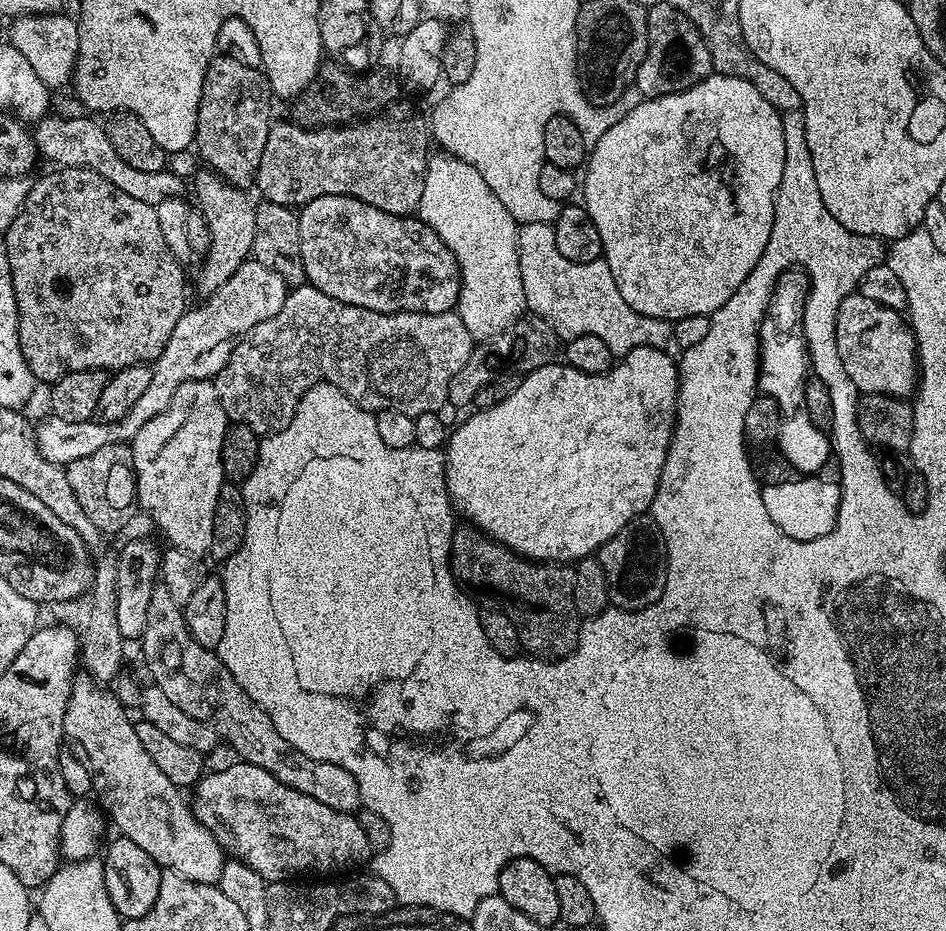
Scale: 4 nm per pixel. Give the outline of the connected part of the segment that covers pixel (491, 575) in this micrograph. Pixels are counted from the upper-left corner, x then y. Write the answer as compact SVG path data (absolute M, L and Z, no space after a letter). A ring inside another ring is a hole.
M471 526L457 527L452 533L452 555L450 567L458 577L459 583L468 586L472 583L476 588L485 588L490 595L496 596L498 608L505 612L510 622L514 622L514 630L518 630L520 647L527 655L538 660L561 660L576 648L580 640L582 617L574 606L574 574L575 567L571 563L557 564L543 560L525 560L516 552L510 551L504 544L491 540L487 534Z

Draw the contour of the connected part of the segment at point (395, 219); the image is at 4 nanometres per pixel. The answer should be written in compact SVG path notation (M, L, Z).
M326 194L299 209L305 281L338 302L375 312L453 311L460 302L455 254L415 215L395 216L358 198Z

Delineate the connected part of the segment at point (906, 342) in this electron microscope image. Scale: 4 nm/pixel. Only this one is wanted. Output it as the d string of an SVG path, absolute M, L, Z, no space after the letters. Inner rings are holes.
M858 290L842 298L836 315L836 345L838 358L842 358L846 374L850 374L850 382L854 382L860 393L901 398L915 393L918 387L916 335L897 309L882 306Z

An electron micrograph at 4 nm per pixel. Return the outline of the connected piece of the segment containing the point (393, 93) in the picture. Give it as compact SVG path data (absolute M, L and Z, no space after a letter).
M324 62L312 79L311 86L291 101L291 119L301 128L317 126L339 126L359 122L369 116L377 115L401 99L401 81L381 70L369 70L363 74L353 72L339 62Z

